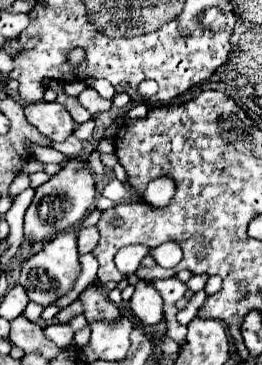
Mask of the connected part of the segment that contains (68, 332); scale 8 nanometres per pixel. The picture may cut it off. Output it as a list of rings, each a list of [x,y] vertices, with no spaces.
[[[52,323],[44,329],[44,333],[60,348],[69,346],[72,342],[72,335],[74,335],[74,331],[68,323]]]

